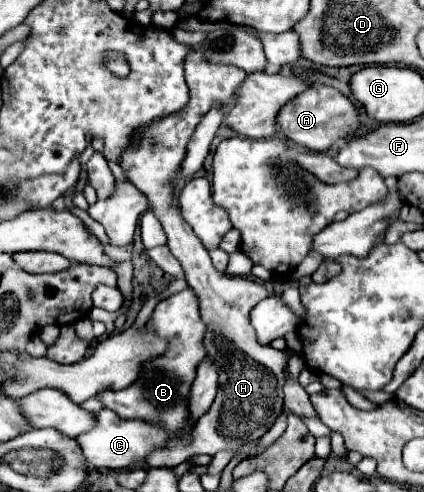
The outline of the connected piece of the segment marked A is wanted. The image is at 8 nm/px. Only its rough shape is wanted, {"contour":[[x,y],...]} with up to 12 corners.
{"contour":[[309,86],[277,114],[287,140],[313,152],[353,136],[351,98]]}

